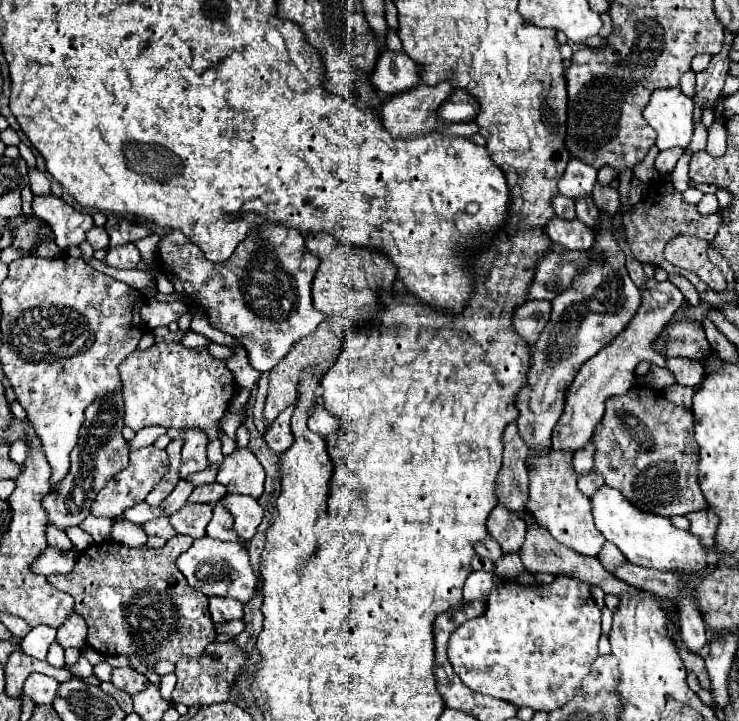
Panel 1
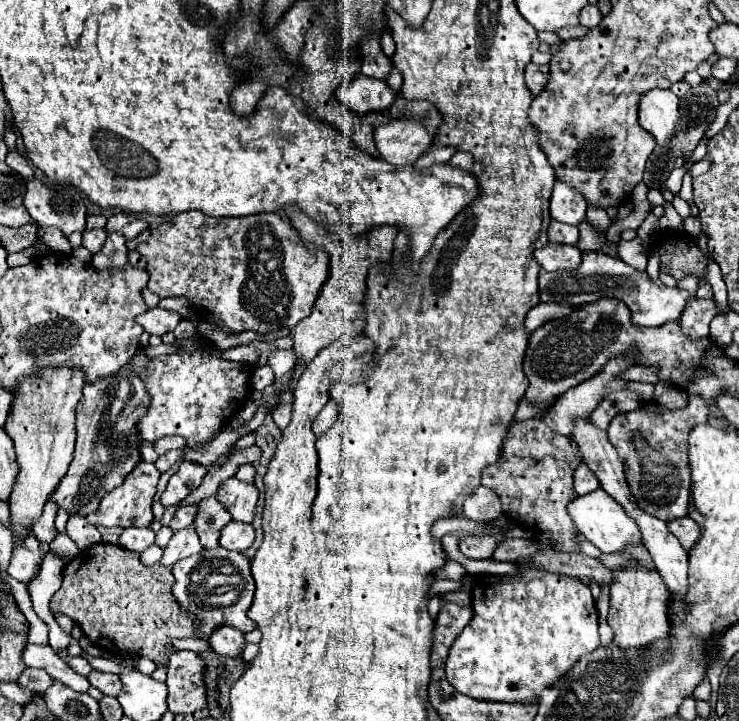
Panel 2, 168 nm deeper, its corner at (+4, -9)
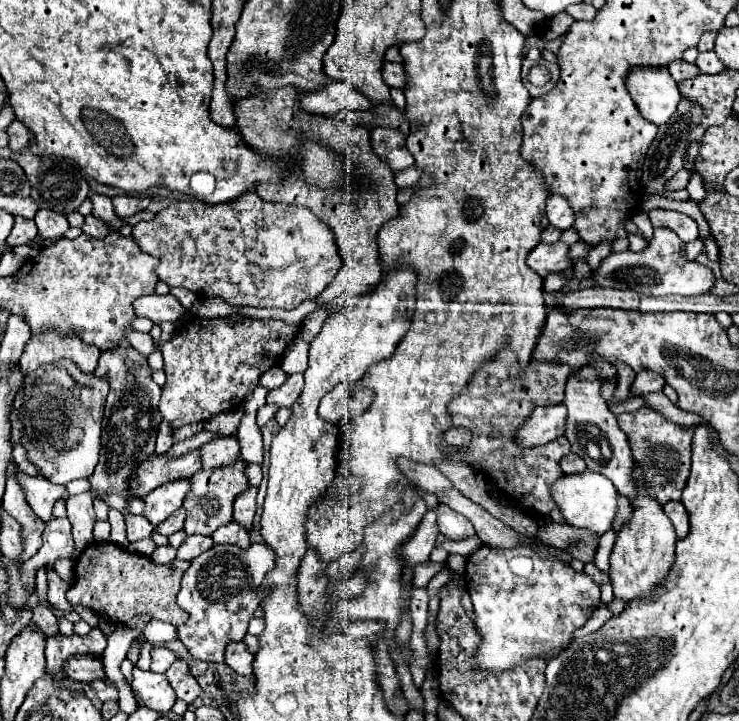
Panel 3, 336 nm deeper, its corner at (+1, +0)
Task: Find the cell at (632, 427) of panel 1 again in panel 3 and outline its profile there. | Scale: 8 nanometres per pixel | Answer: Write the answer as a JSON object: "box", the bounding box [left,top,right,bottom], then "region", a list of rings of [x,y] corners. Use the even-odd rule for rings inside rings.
{"box":[617,407,693,505],"region":[[[641,407],[635,413],[623,413],[617,419],[621,423],[621,429],[627,433],[633,457],[645,471],[647,491],[655,495],[661,505],[665,505],[667,501],[679,501],[689,477],[693,429],[681,429],[679,425],[665,421],[659,413],[653,413],[653,409],[649,407]]]}

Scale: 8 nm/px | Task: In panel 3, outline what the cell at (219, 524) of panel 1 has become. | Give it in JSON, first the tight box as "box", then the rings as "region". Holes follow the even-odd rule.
{"box":[183,459,249,535],"region":[[[237,459],[233,465],[215,467],[215,469],[199,469],[189,479],[191,489],[189,489],[189,493],[185,495],[185,501],[183,501],[183,509],[187,513],[183,531],[187,535],[195,535],[195,533],[211,535],[221,525],[227,525],[227,523],[233,521],[233,501],[249,485],[247,477],[245,477],[245,467],[247,467],[247,463],[243,459]]]}

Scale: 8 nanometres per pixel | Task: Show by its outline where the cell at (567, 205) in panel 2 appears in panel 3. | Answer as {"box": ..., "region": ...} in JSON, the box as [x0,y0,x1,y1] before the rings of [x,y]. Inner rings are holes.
{"box":[545,197,573,231],"region":[[[549,197],[545,215],[547,221],[559,231],[565,231],[573,225],[573,211],[569,209],[569,201],[565,201],[565,197]]]}

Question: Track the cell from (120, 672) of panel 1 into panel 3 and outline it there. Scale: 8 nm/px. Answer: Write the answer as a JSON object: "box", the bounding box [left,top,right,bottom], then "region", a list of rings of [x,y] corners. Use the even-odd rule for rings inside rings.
{"box":[63,655,105,681],"region":[[[93,655],[67,657],[63,669],[65,669],[65,673],[69,677],[73,677],[73,681],[95,681],[95,679],[103,679],[105,677],[101,659],[93,657]]]}

